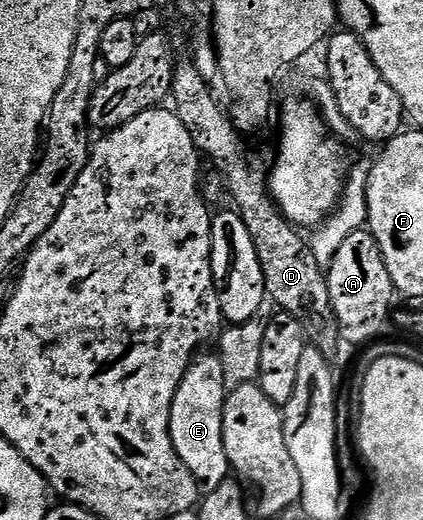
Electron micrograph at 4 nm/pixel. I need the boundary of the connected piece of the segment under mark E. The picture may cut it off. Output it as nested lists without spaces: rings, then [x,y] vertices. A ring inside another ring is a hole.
[[[201,353],[188,367],[178,384],[178,392],[170,408],[170,440],[174,444],[174,452],[186,464],[186,468],[194,476],[197,487],[204,494],[214,492],[224,482],[229,481],[230,474],[224,470],[226,444],[222,436],[222,420],[224,419],[224,373],[220,370],[220,355]]]

